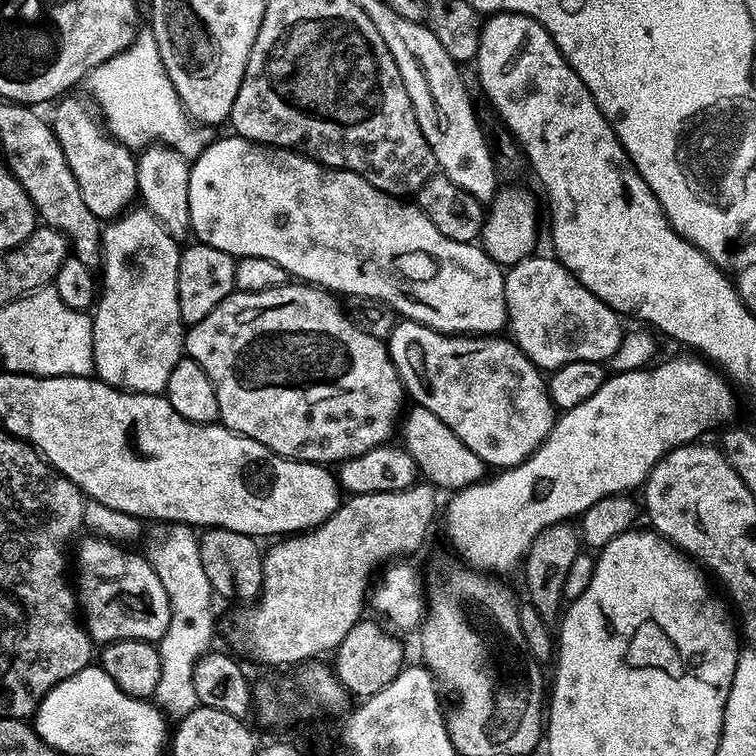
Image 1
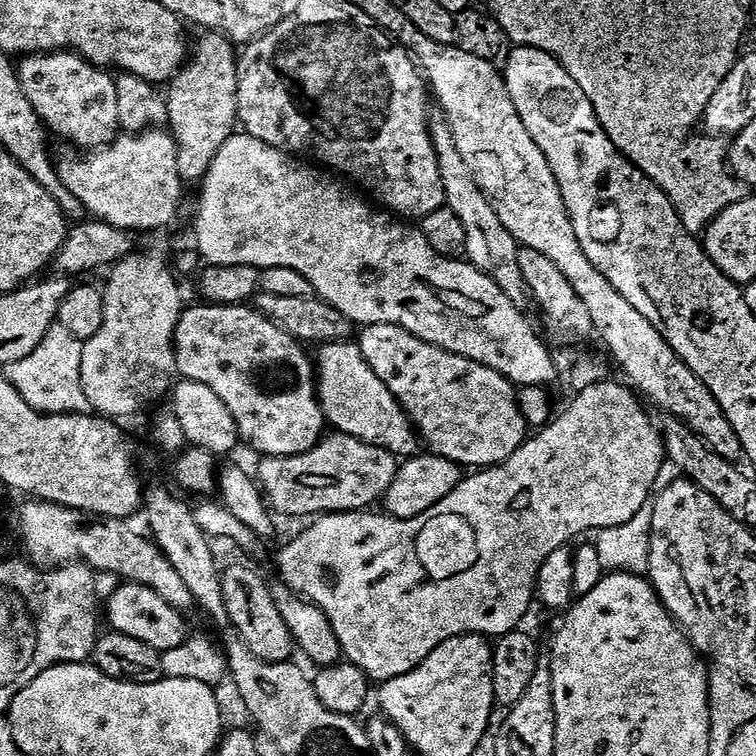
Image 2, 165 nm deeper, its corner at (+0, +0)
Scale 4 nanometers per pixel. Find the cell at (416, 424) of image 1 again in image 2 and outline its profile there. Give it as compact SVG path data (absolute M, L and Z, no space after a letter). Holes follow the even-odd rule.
M332 340L315 350L316 396L320 399L320 408L324 411L327 423L335 431L374 446L382 446L397 458L417 455L419 448L416 447L421 447L422 440L412 420L394 394L390 394L386 382L382 382L382 378L370 370L359 343Z

